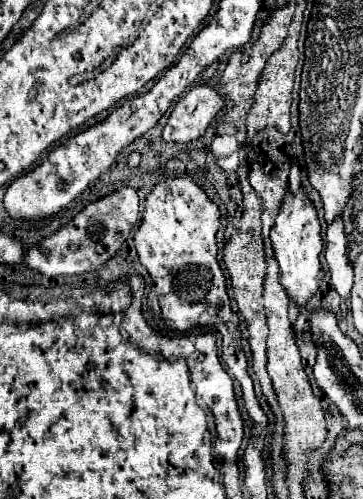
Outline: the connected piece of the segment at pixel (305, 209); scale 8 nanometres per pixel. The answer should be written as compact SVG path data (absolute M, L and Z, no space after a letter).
M303 188L297 194L287 190L281 212L271 230L271 244L273 244L275 260L279 264L279 282L285 290L285 294L297 306L305 306L319 292L319 284L323 280L323 268L319 262L319 252L323 248L323 240L321 240L321 226L317 220L315 206L307 198Z

